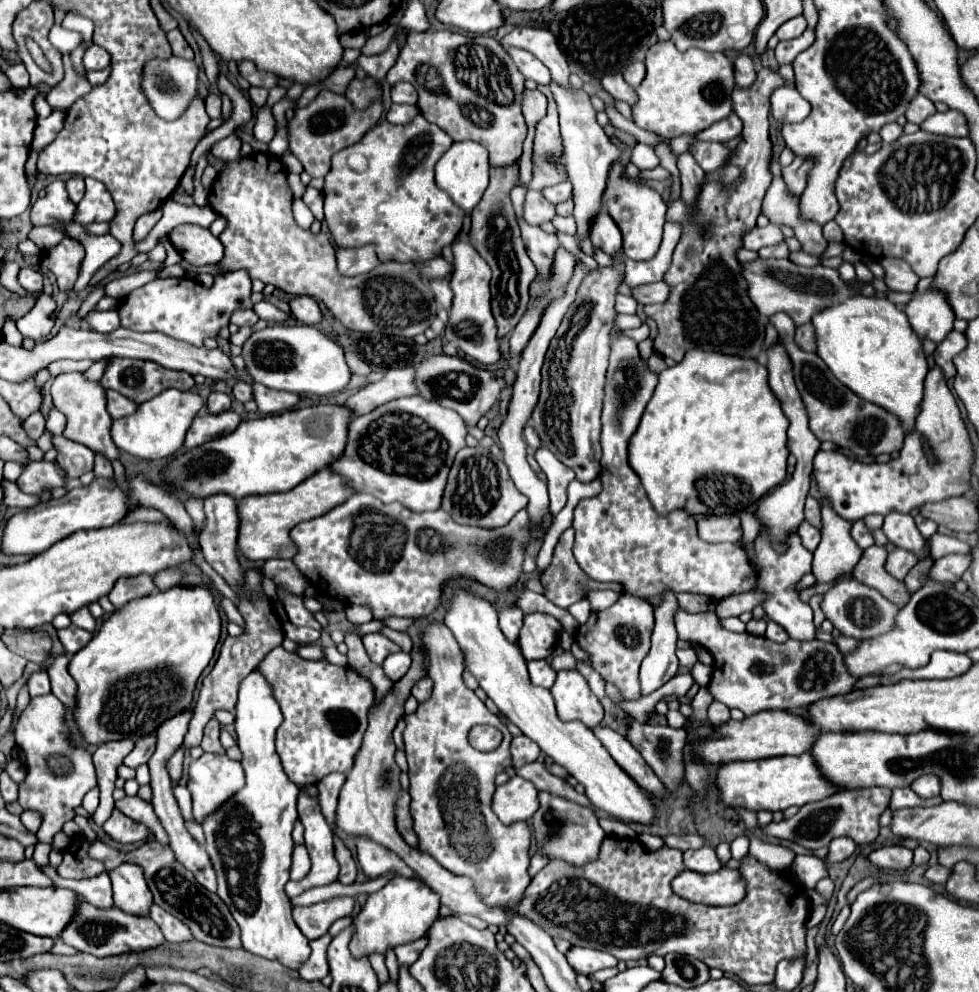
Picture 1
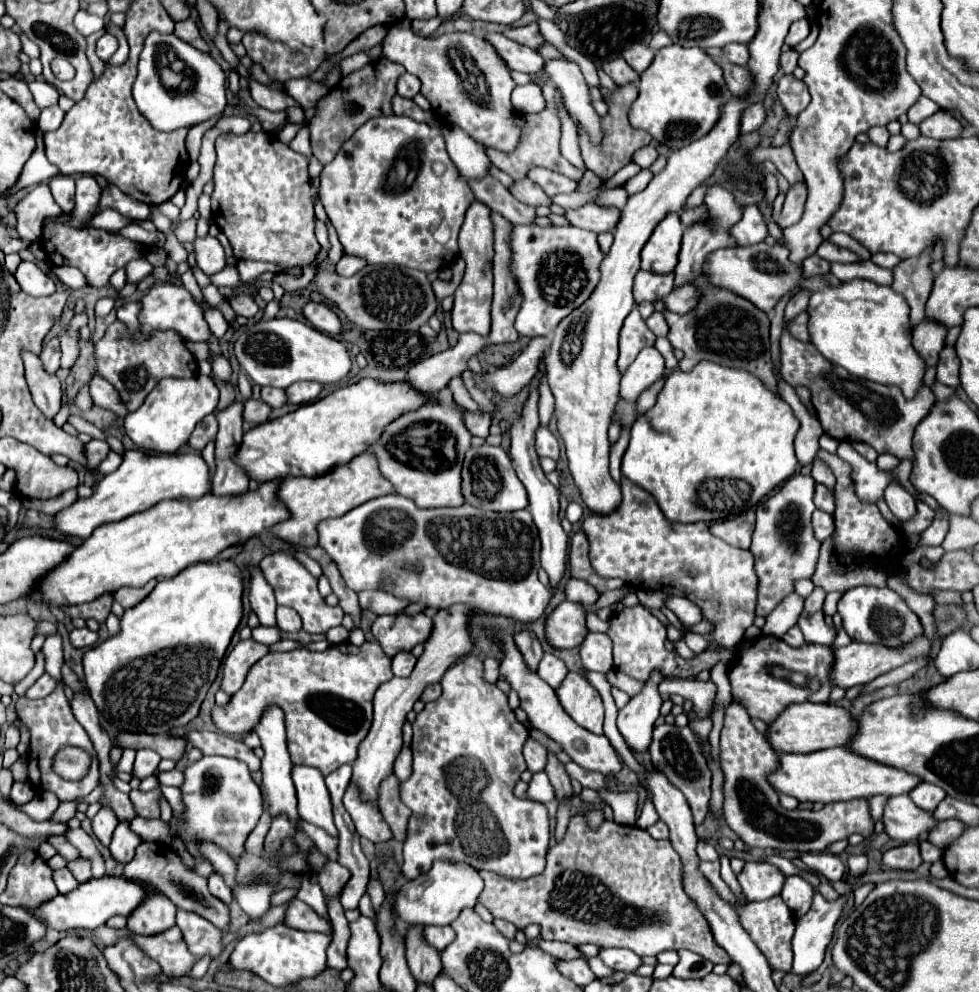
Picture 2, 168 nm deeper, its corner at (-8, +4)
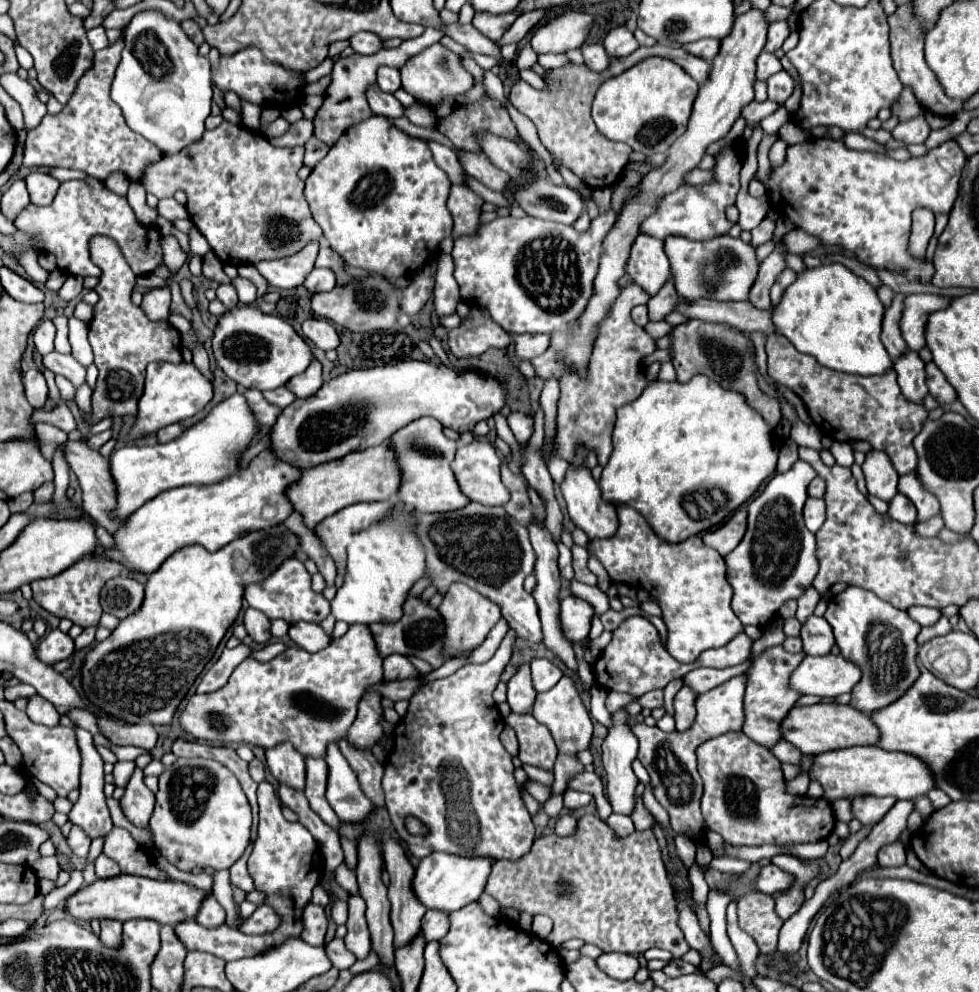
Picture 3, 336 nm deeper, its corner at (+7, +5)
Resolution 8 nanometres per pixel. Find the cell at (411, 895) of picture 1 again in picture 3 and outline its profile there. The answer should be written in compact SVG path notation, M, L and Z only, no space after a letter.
M431 853L421 859L413 875L413 893L427 907L443 913L457 911L473 903L485 887L489 877L491 859L469 859L469 857L451 857L449 853Z

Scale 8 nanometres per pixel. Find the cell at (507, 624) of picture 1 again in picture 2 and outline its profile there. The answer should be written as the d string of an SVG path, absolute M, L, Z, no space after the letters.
M524 630L524 632L514 634L514 642L520 648L520 654L522 654L526 666L536 672L538 664L540 664L540 658L544 656L544 650L542 650L538 638L530 630Z

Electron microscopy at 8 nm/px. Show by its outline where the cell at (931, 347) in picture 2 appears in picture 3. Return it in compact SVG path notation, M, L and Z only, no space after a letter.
M907 349L897 361L895 361L895 373L901 391L905 397L911 401L923 403L923 397L927 395L927 385L925 385L925 363L921 361L919 353L913 349Z

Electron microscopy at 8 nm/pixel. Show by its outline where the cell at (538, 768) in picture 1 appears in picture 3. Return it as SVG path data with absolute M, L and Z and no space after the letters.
M509 727L503 729L503 733L501 733L501 743L503 743L503 747L509 751L511 757L517 757L517 755L519 755L519 743L517 743L517 737L515 737L513 729L509 729Z

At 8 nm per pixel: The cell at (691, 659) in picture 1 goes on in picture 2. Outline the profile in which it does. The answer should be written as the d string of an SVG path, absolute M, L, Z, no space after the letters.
M622 478L622 496L620 510L608 516L590 514L582 522L590 542L590 562L594 570L604 578L620 578L636 588L658 589L696 602L704 620L714 628L710 634L684 634L684 642L694 654L704 652L710 644L722 648L738 646L756 616L758 578L752 554L712 536L704 522L676 524L666 520L656 500L626 478Z

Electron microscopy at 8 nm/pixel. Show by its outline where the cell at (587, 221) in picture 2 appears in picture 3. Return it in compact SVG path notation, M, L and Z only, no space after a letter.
M535 175L533 183L519 187L515 199L531 217L563 225L573 225L583 211L583 199L575 191L565 185L553 185L539 175Z

